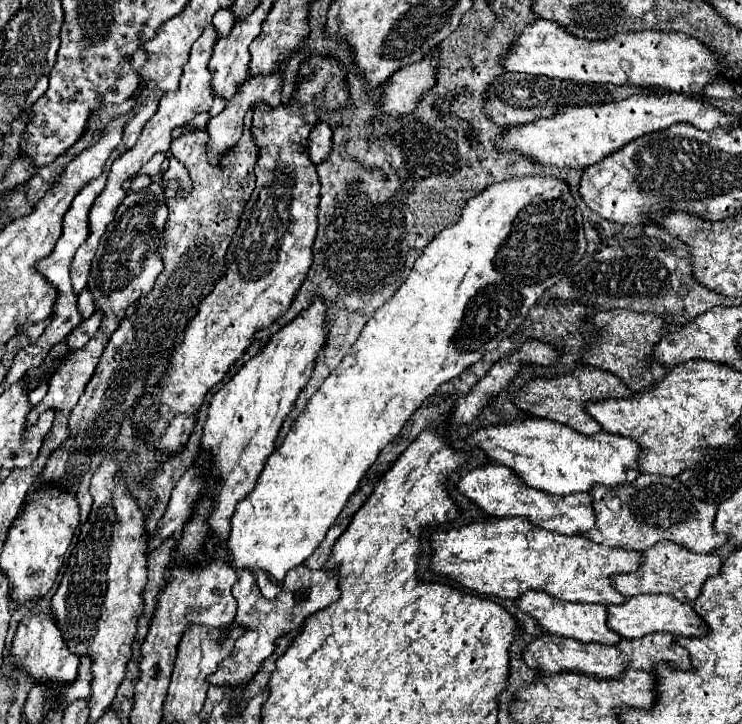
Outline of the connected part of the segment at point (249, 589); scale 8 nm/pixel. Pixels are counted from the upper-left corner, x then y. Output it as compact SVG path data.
M300 565L288 571L282 583L282 591L272 601L262 597L262 593L258 591L258 585L254 583L254 575L246 569L238 571L238 581L232 587L232 595L238 601L238 613L236 613L232 627L242 627L246 633L234 641L234 649L230 657L220 663L220 669L210 677L210 685L224 685L232 689L234 693L232 707L234 707L234 703L240 703L242 699L244 685L262 667L262 661L274 653L276 639L280 639L282 635L288 635L290 631L298 631L306 617L334 603L340 597L340 591L338 591L336 571L330 571L330 573L326 573L324 569L310 571L308 567Z

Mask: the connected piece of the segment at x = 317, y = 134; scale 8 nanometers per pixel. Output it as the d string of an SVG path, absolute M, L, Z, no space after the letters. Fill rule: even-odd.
M320 123L320 127L314 127L312 133L310 133L310 139L308 139L308 155L310 159L318 165L322 163L322 159L326 159L326 153L330 151L332 147L332 129L328 123Z

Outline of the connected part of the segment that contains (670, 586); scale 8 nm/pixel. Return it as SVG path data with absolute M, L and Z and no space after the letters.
M660 541L660 543L656 543L654 547L642 551L642 565L640 565L636 571L624 573L624 575L616 575L616 577L614 577L614 589L622 591L624 597L628 597L628 595L640 595L640 593L666 593L666 595L672 595L674 599L682 601L682 603L692 603L692 601L700 595L702 583L704 583L710 575L716 575L720 567L722 567L722 559L720 559L718 555L698 555L698 553L686 551L684 547L678 547L676 543Z

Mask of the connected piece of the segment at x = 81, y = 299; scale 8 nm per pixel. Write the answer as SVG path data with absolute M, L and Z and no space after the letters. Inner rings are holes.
M84 289L80 295L78 295L78 307L80 307L80 311L82 311L82 317L84 319L88 319L92 313L94 313L94 297L92 297L92 293L88 291L88 289Z

